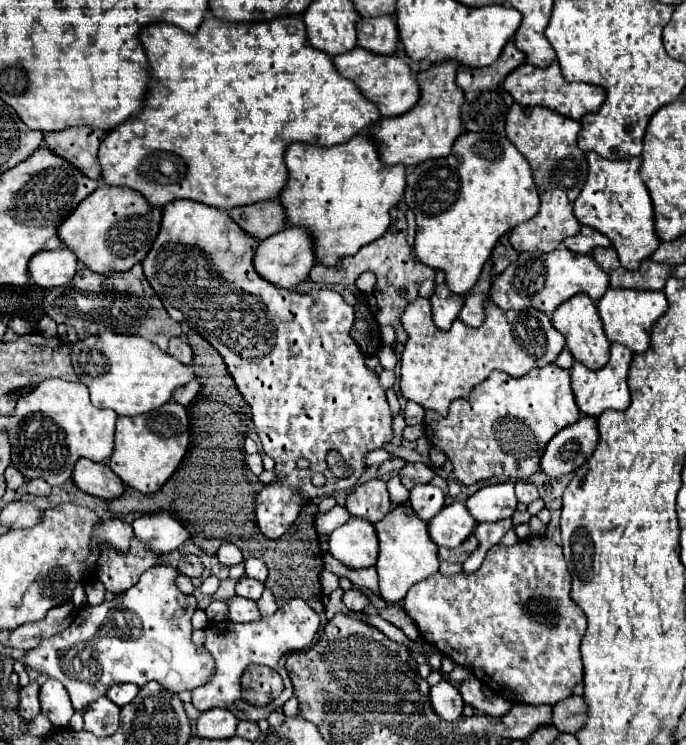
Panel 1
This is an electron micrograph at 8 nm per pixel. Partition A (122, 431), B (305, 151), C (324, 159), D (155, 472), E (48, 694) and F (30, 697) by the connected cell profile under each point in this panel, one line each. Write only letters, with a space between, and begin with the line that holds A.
A D
B C
E
F

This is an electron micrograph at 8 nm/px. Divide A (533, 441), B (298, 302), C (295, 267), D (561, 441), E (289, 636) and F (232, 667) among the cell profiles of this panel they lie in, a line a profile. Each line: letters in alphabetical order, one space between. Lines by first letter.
A
B
C
D
E F

